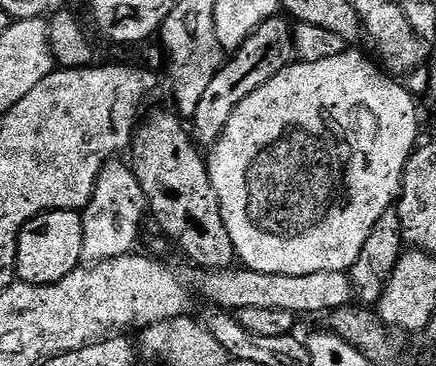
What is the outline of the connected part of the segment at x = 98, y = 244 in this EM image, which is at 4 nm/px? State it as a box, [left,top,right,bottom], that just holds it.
[81,161,148,265]

